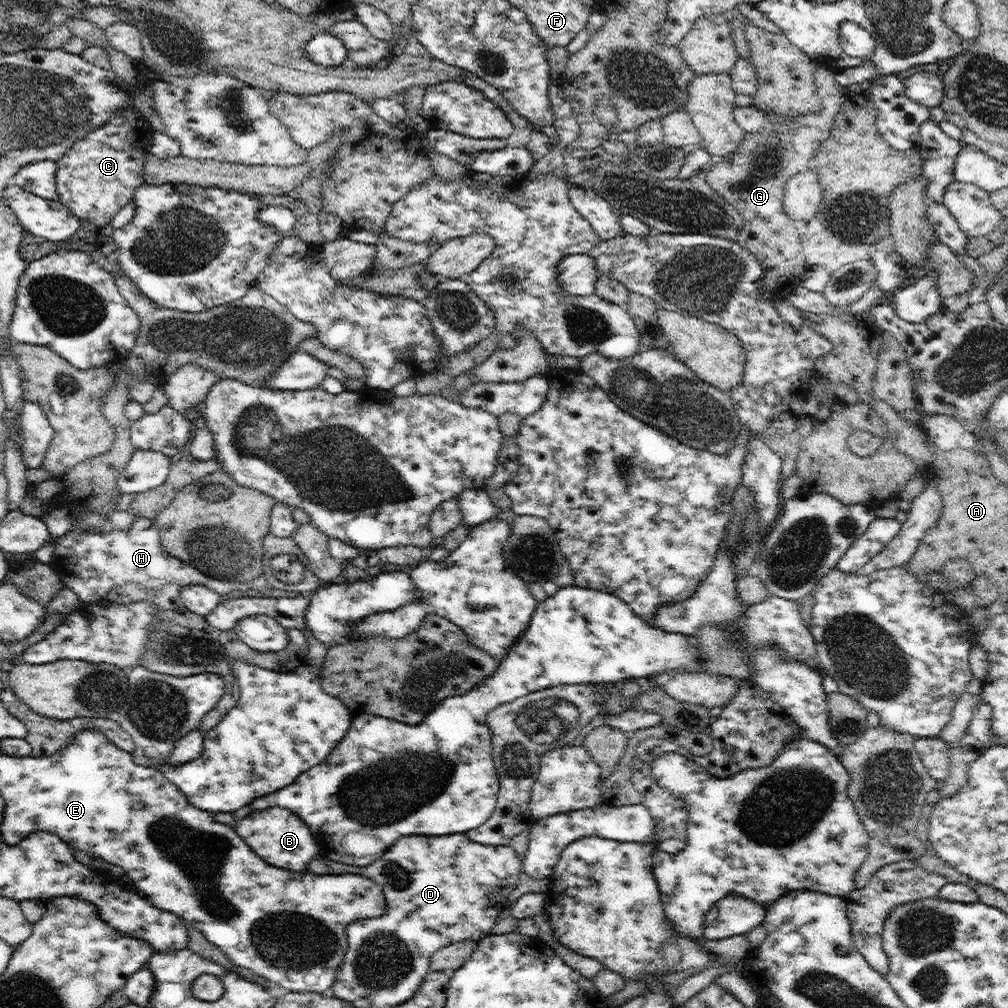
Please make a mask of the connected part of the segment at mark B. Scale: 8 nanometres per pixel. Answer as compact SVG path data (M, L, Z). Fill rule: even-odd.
M274 807L260 812L250 812L246 818L234 822L236 826L232 828L238 836L268 864L293 871L306 871L310 860L320 857L319 846L306 823L286 808Z

